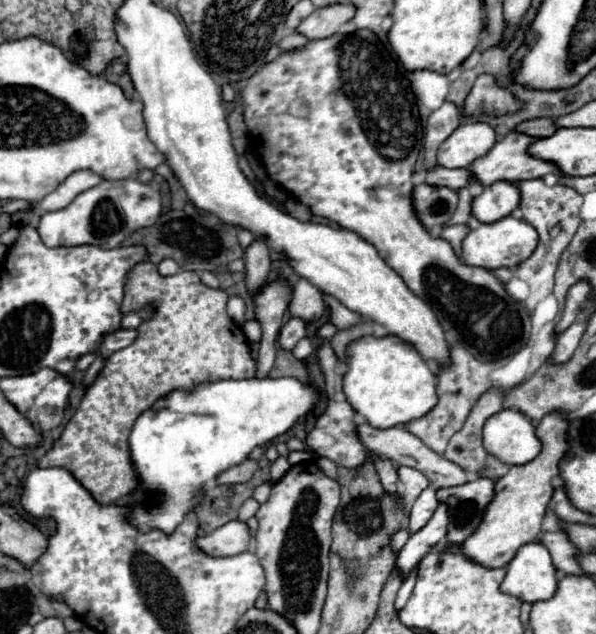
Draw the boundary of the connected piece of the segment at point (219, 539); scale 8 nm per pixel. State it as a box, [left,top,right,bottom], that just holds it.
[195,521,249,557]

